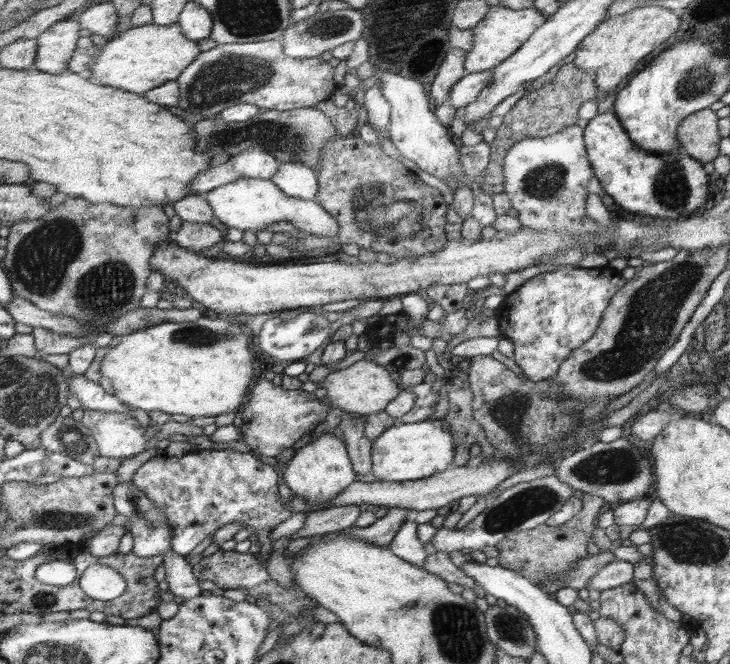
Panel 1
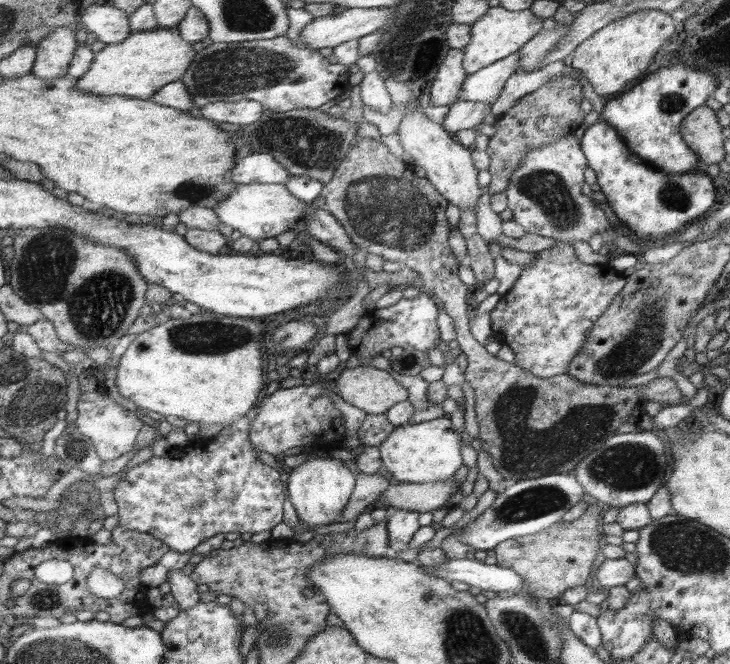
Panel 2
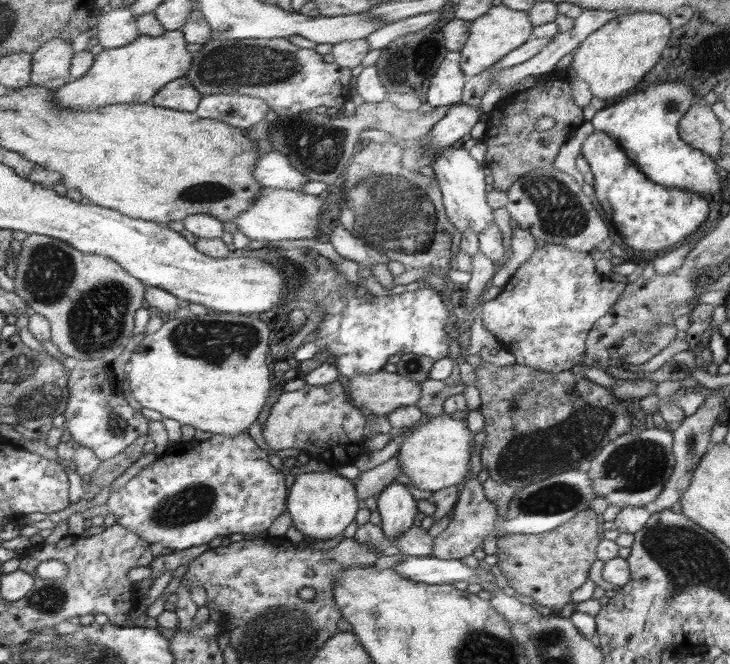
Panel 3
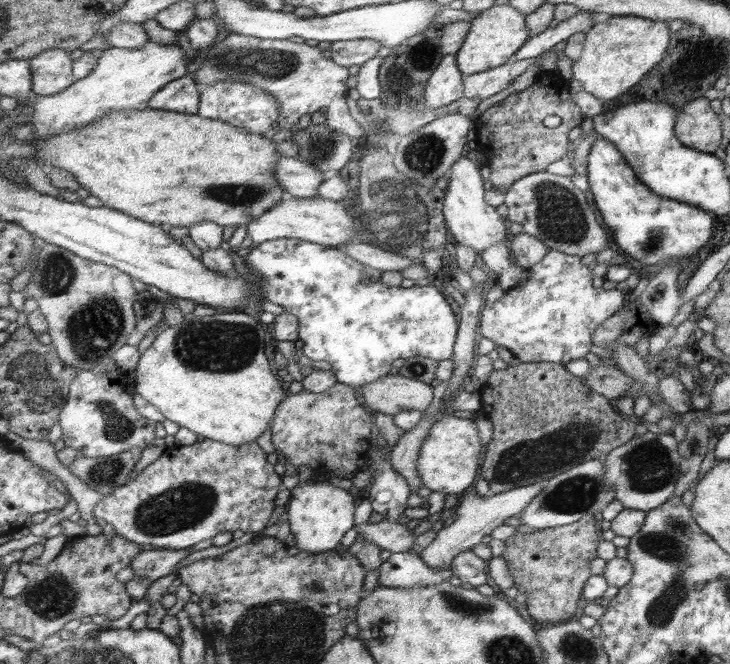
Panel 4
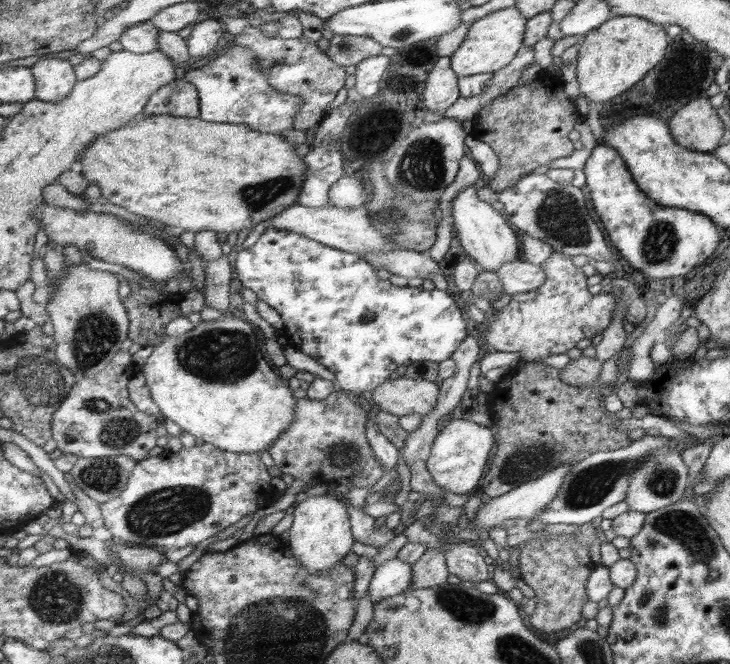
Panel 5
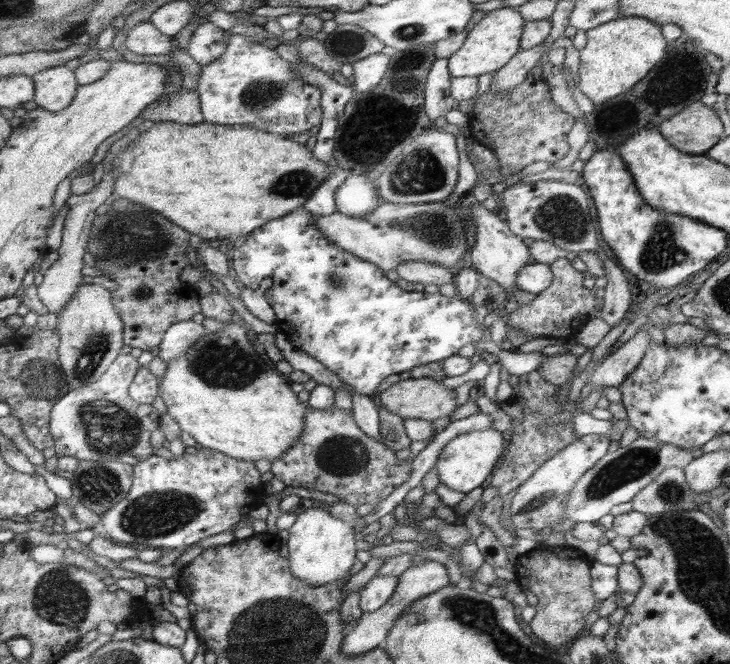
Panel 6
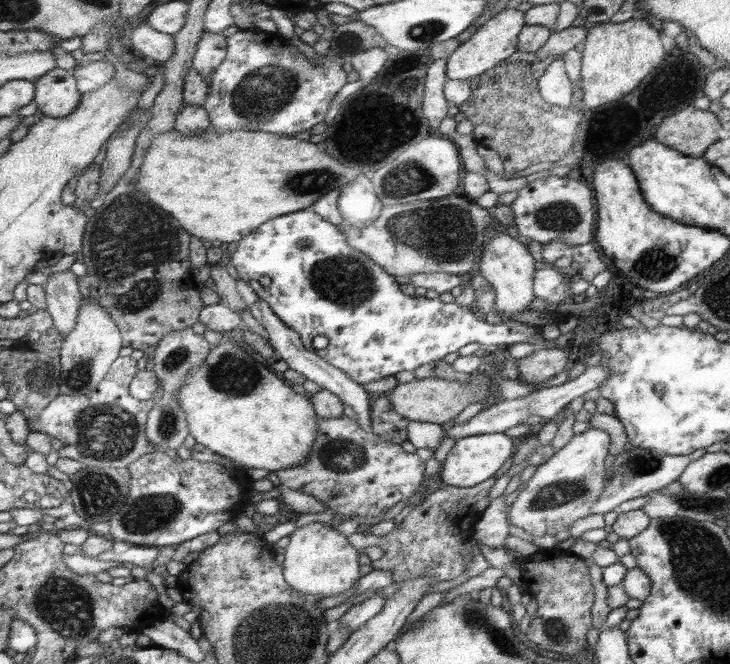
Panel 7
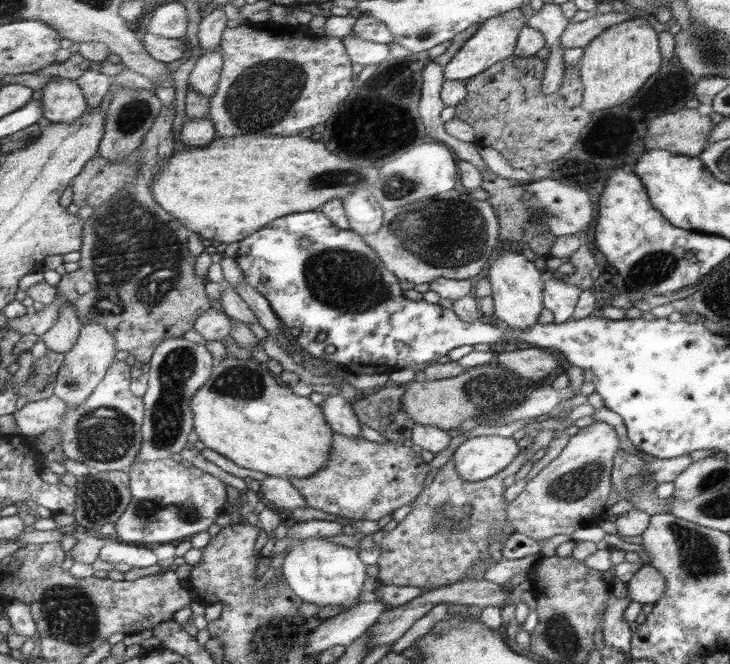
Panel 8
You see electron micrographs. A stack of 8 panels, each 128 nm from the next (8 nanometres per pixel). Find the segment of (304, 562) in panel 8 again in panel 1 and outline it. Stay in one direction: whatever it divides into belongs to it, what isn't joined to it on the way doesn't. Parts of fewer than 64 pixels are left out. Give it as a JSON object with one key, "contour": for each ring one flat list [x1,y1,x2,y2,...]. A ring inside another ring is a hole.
{"contour":[[335,431,318,437,310,436,298,445,292,458,286,463,283,474,284,483,288,485,292,493,310,503,306,510,307,514,310,511,330,508,330,501,357,480,355,466,348,454,346,441,342,441]]}

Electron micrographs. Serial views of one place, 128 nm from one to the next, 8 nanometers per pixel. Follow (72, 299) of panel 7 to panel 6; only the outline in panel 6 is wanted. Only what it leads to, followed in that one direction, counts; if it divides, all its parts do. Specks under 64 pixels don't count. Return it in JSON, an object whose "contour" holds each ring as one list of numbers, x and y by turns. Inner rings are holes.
{"contour":[[106,171,102,177,102,182,91,193,84,195,71,194,65,203,68,206,68,212,66,212,64,220,61,245,57,249,59,257,46,270,43,281,37,290,40,300,48,307,51,316,60,313,60,309,72,299,72,295,83,282,83,275,80,271,84,268,82,257,83,254,86,254,86,244,90,240,90,228,92,228,92,222,97,216,97,208,102,206,107,198,112,195,115,178,116,172]]}

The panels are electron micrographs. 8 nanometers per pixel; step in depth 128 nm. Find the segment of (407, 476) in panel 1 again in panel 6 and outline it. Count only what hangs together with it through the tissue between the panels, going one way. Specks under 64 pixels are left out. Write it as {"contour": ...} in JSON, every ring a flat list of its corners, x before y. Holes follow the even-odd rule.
{"contour":[[492,427,484,430,476,430,458,434,444,445,440,455,433,466,438,472,438,478,444,486,456,490,456,492,470,492,484,484,484,480,495,472,500,457,504,454,505,441,502,430]]}

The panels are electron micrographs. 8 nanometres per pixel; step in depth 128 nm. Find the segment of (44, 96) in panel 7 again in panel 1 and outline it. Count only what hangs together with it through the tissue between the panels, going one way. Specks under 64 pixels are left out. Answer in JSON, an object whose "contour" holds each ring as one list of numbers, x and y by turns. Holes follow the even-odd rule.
{"contour":[[69,17,56,22,37,36,35,69,47,74,61,74,67,70,75,55,74,46,80,39,80,21]]}

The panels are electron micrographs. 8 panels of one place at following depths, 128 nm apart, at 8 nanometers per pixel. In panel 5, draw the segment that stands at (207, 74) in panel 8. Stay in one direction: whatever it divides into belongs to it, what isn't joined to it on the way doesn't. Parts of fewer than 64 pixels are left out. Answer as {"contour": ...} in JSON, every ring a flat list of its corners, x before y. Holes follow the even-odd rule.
{"contour":[[208,18,196,23,186,36,189,56,193,60,198,60,213,55,220,38,223,38,224,31,224,24,216,19]]}

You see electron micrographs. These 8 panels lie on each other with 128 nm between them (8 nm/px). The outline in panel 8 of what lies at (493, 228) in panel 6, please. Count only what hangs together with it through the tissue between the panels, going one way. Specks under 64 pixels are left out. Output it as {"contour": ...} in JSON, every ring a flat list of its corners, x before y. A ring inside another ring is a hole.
{"contour":[[513,246,506,247,498,257,492,259,492,268,488,271,494,301,494,318,500,318,513,330,525,330,538,324,541,310,546,306,544,298,544,276,546,270,538,270,524,254,516,252]]}

